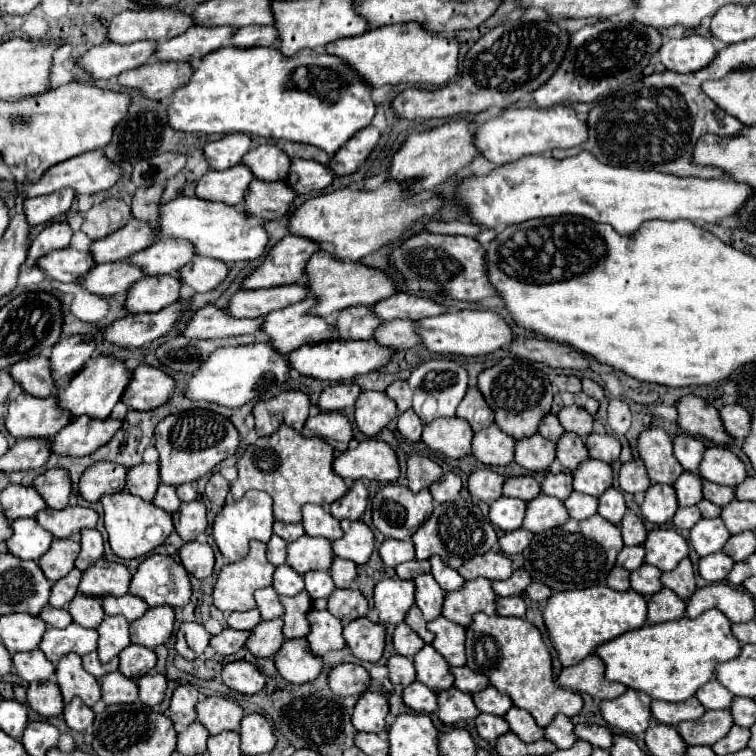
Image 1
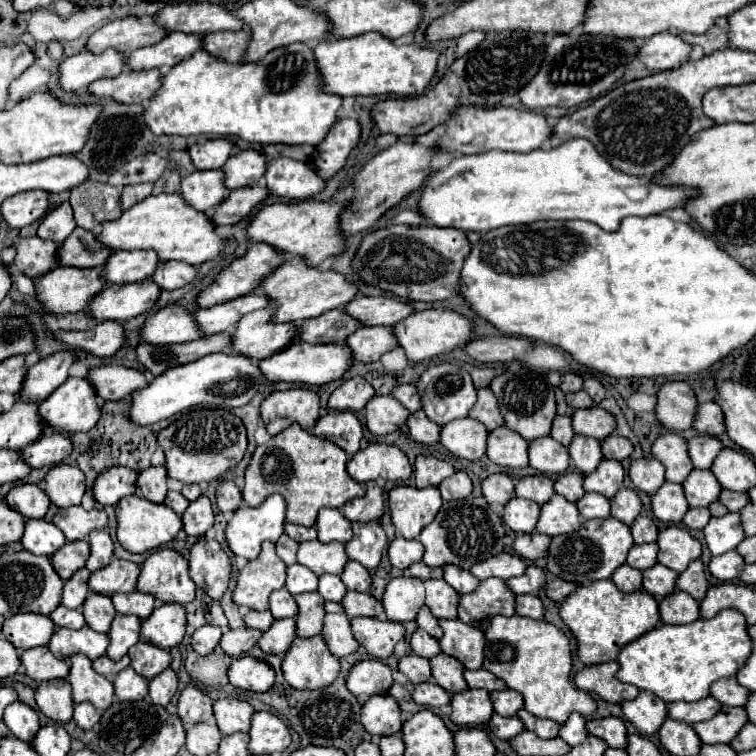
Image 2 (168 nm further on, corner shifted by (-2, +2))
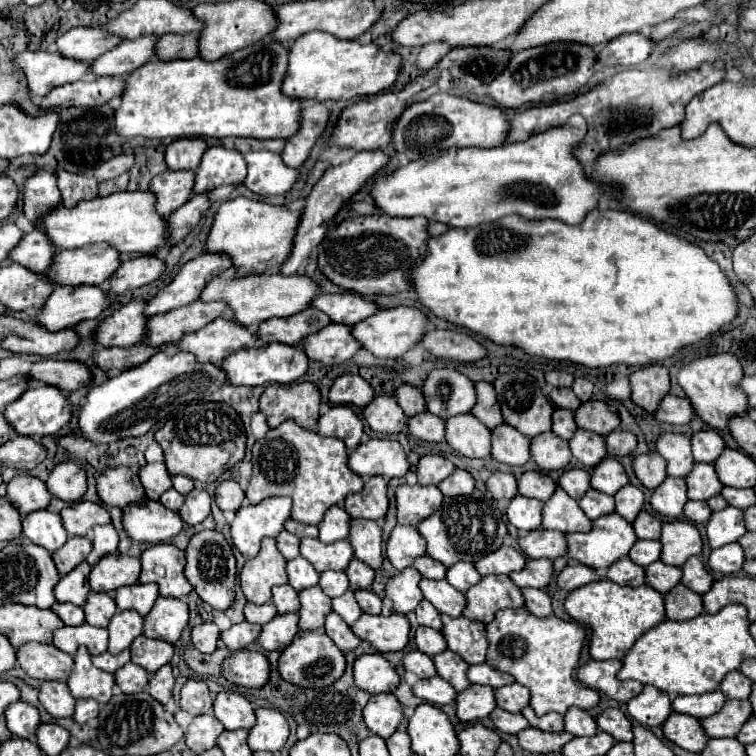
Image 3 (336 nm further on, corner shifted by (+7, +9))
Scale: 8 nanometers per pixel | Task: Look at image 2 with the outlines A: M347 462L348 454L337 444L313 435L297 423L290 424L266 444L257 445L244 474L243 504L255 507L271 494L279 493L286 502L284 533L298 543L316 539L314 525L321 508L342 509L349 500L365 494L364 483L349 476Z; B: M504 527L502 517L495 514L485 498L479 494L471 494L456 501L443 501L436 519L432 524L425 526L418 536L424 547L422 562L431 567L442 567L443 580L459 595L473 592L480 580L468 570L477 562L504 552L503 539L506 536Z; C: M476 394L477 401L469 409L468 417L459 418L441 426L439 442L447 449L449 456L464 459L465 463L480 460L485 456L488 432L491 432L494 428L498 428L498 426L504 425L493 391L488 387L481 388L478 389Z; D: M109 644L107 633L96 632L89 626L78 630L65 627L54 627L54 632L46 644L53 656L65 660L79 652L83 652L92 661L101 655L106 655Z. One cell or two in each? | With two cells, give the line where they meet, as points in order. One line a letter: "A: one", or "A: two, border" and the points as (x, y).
A: two, border (286, 522), (300, 524), (313, 526)
B: two, border (441, 566), (445, 563), (452, 563), (467, 570)
C: two, border (468, 417), (473, 417), (479, 421), (488, 431)
D: one

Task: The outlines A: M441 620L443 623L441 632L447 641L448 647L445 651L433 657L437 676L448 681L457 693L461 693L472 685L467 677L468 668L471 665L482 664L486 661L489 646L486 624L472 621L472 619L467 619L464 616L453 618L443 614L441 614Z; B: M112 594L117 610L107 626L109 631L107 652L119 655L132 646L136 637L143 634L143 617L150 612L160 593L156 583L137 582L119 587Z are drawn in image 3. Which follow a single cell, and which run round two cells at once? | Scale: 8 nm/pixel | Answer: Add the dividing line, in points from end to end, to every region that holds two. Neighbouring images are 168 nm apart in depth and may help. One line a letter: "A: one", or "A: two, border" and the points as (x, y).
A: two, border (447, 648), (459, 654), (470, 665)
B: two, border (117, 610), (132, 609), (142, 617)

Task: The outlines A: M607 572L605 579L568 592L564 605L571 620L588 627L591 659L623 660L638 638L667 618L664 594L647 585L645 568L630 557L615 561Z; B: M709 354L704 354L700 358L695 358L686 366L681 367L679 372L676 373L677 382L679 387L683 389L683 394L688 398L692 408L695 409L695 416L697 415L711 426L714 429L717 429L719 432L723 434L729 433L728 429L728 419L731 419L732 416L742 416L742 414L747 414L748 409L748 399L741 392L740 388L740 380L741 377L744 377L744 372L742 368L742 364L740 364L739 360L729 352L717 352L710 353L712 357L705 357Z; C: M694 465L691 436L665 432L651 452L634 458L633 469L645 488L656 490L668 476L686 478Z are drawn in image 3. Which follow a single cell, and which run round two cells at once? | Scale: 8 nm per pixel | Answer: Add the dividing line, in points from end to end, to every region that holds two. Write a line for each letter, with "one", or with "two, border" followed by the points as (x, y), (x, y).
A: two, border (606, 578), (628, 586), (646, 584)
B: one
C: two, border (654, 448), (666, 461), (666, 473), (668, 475)

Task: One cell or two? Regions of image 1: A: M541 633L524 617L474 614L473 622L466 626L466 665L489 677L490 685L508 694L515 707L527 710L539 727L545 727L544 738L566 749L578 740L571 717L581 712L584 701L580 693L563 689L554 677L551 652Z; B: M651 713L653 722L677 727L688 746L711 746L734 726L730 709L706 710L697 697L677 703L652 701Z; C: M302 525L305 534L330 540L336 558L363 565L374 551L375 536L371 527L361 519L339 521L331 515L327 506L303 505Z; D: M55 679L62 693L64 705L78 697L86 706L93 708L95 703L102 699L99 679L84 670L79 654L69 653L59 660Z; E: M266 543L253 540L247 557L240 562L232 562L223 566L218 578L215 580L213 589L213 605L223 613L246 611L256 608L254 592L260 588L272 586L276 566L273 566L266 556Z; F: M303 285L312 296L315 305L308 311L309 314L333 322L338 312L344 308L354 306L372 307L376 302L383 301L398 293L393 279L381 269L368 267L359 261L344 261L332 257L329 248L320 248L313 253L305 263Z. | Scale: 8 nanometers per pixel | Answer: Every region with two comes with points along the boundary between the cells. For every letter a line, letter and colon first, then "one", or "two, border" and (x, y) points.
A: two, border (570, 718), (560, 712), (546, 727)
B: two, border (706, 710), (697, 719), (681, 721), (677, 726)
C: two, border (340, 521), (339, 525), (343, 534), (332, 543)
D: one
E: one
F: one

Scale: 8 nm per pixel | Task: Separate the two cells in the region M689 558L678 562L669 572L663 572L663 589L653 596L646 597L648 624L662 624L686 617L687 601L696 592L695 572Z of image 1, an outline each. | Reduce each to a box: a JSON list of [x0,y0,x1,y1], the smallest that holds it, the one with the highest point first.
[[661,558,697,601],[646,587,687,624]]

